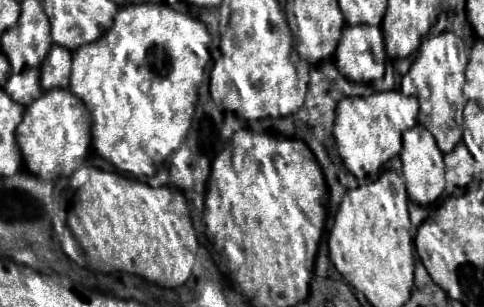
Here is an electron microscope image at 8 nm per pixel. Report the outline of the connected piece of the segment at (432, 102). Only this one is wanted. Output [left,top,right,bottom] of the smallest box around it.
[400,31,468,153]

